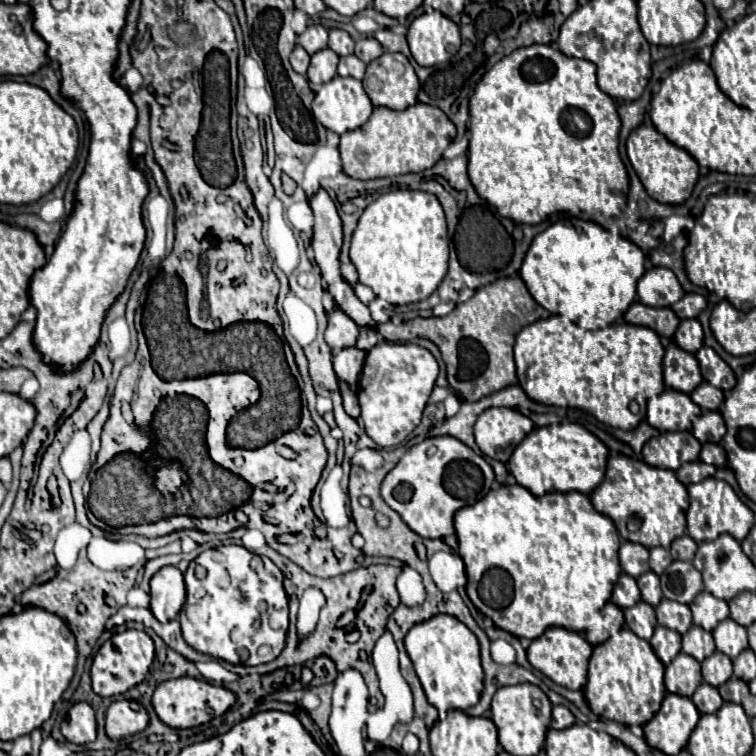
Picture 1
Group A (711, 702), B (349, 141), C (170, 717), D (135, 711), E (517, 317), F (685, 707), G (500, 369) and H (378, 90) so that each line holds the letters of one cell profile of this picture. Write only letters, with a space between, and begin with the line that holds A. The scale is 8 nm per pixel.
A
B
C
D
E G
F
H

